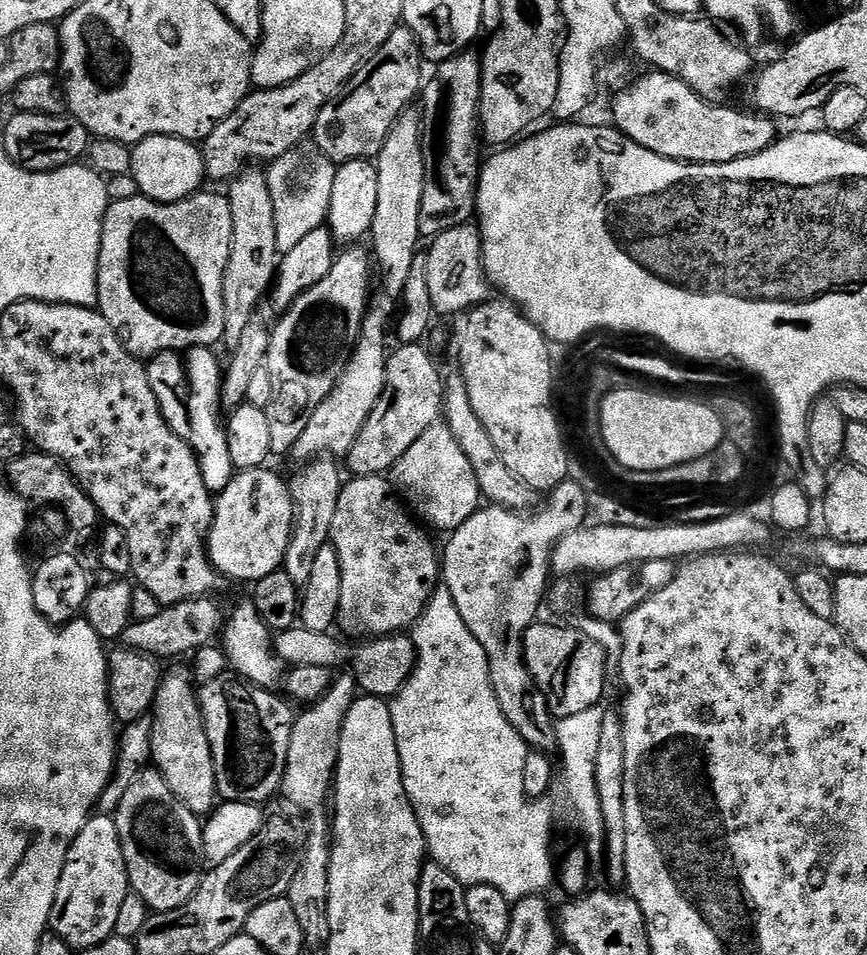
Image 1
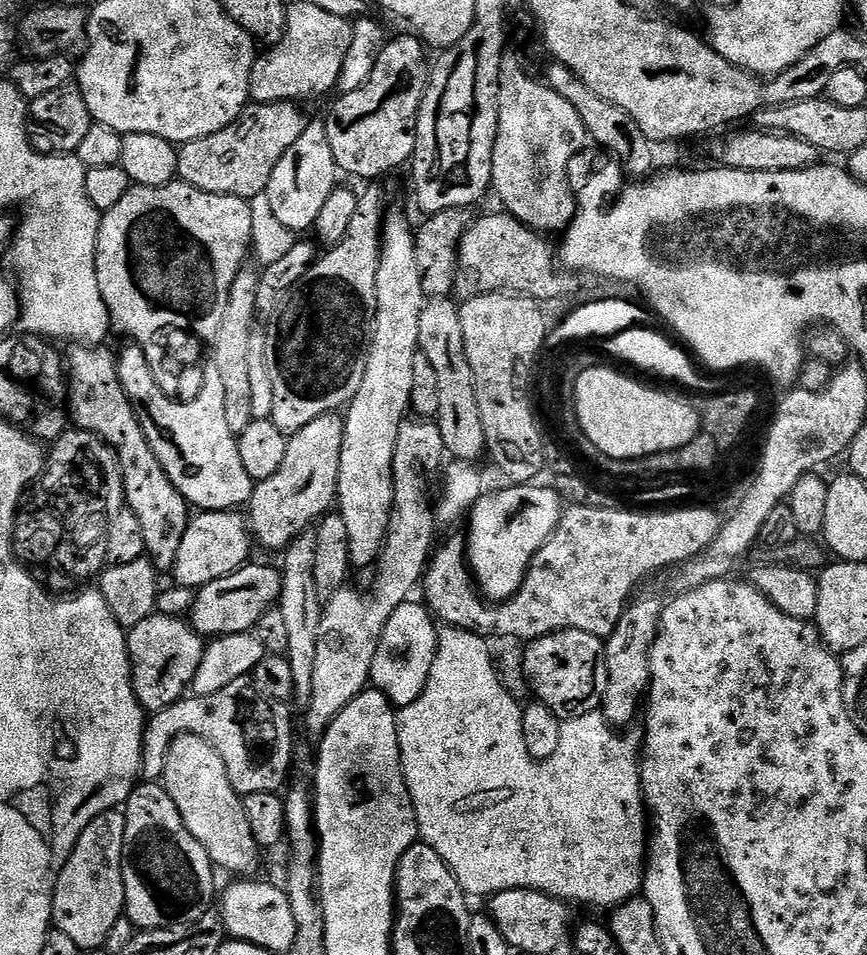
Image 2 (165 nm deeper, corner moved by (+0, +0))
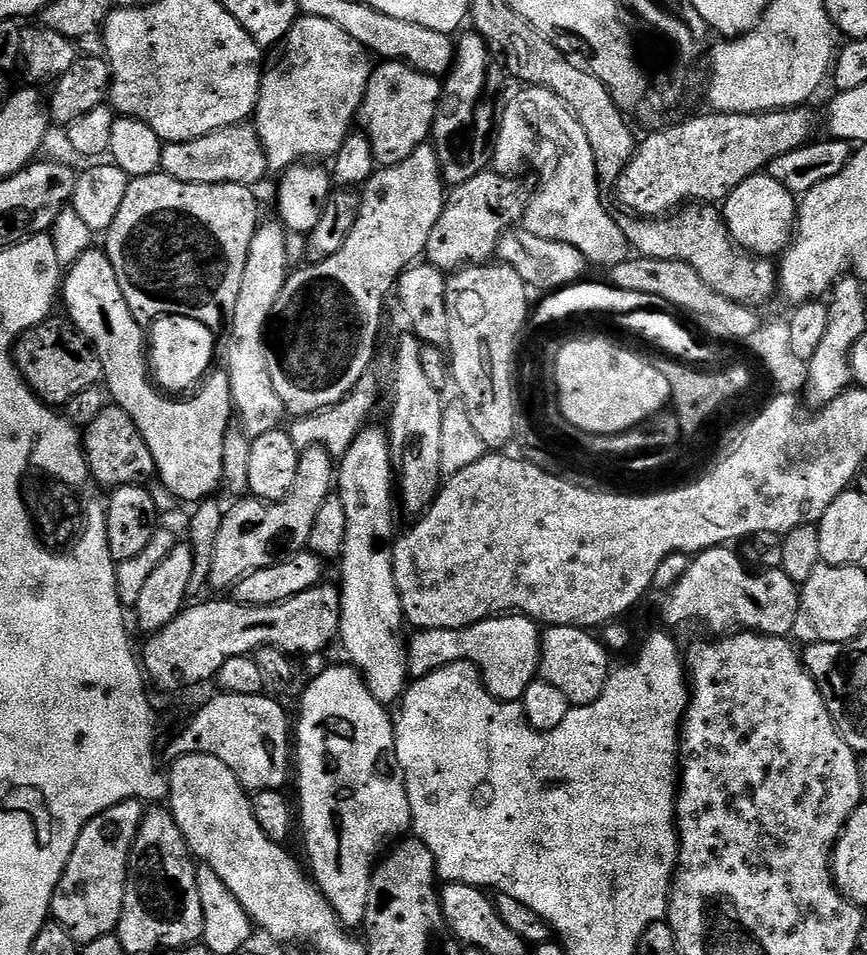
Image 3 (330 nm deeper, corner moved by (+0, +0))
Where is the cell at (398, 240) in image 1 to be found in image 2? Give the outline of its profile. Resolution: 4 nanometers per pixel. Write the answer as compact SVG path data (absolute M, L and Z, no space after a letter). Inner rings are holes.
M389 211L380 233L380 265L376 283L376 313L368 338L366 374L358 394L346 406L342 456L338 470L338 514L346 522L350 538L351 567L371 569L380 559L394 502L394 442L398 430L409 415L414 390L414 354L420 350L418 321L426 297L418 275L418 258L414 258L416 234L400 212Z

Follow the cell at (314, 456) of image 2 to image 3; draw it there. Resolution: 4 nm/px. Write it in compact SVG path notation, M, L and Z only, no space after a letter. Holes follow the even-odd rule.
M305 448L300 453L298 474L294 486L286 498L269 504L266 500L240 498L222 518L222 530L210 545L212 565L210 566L209 585L213 589L231 590L243 576L266 566L281 564L286 558L305 551L310 538L310 529L322 502L334 492L334 457L325 448Z

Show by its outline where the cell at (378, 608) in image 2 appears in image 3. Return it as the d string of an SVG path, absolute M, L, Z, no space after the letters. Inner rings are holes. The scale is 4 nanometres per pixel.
M405 334L396 344L396 353L392 356L392 413L388 416L386 431L388 445L392 455L392 471L398 481L398 492L404 495L404 508L408 512L423 514L427 512L432 501L436 499L442 483L442 414L446 407L445 401L440 401L441 389L422 370L422 350L425 345L419 338Z

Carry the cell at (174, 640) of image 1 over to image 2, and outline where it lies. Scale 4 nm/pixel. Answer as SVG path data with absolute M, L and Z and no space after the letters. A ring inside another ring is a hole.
M255 562L246 563L238 570L199 588L190 609L192 629L205 638L252 632L258 618L262 618L266 610L277 607L281 590L279 567L271 568L268 564Z

